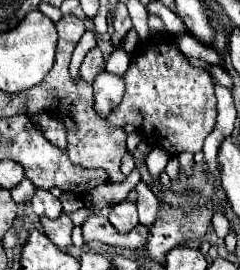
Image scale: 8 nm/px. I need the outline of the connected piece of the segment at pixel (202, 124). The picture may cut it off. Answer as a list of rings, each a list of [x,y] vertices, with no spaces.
[[[171,34],[149,36],[141,50],[133,56],[125,76],[125,94],[113,112],[105,118],[107,124],[123,128],[131,124],[141,138],[153,148],[163,148],[169,156],[181,152],[201,152],[205,138],[211,134],[217,116],[217,98],[209,70],[195,68],[179,50],[177,38]]]

